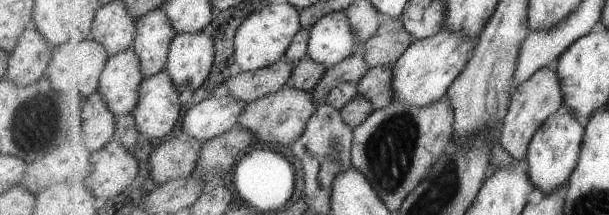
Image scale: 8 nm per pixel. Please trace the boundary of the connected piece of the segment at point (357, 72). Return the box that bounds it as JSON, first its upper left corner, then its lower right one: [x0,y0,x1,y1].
[312,53,369,105]

